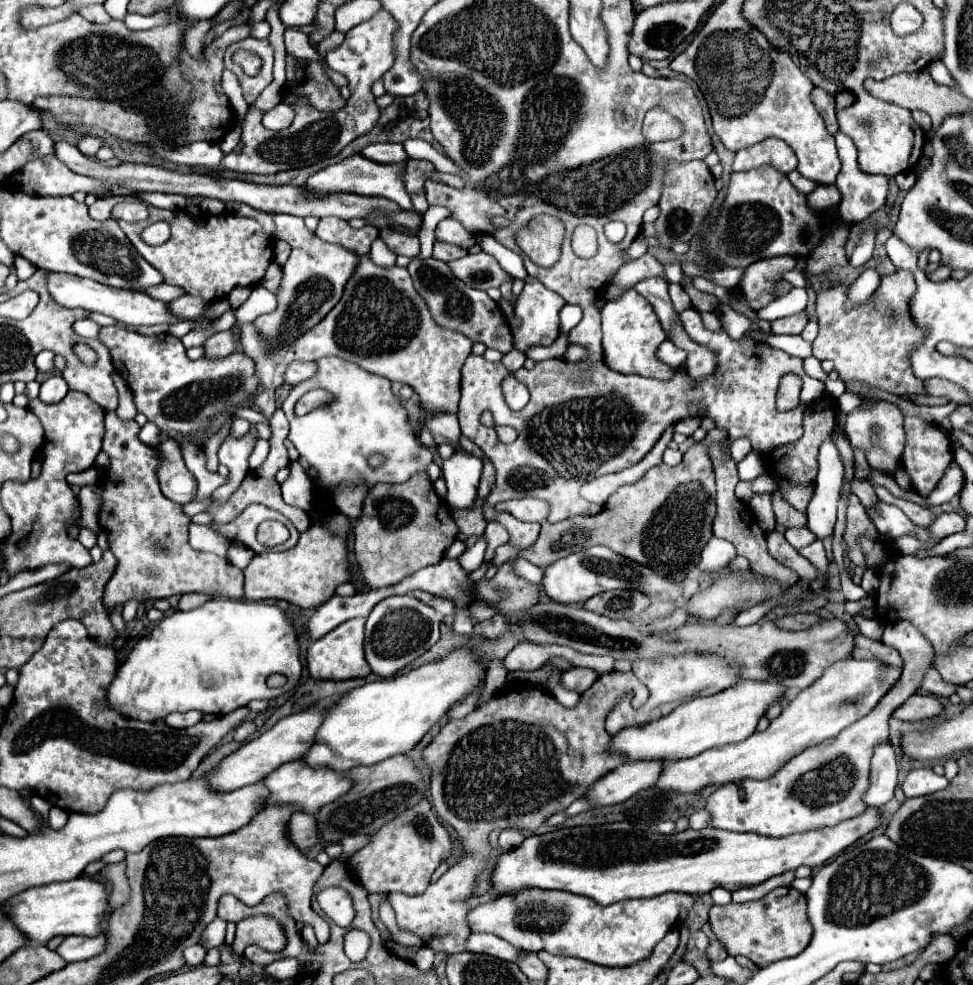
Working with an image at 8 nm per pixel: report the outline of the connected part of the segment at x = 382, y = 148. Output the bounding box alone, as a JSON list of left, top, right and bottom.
[362,144,408,164]

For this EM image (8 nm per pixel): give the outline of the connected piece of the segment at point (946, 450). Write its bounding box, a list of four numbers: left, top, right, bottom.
[902,414,954,496]

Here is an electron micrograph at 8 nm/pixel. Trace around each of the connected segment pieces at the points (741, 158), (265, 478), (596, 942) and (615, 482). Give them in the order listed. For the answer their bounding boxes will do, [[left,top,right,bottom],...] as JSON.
[[732,138,798,174],[206,408,310,532],[466,890,694,966],[582,426,674,504]]

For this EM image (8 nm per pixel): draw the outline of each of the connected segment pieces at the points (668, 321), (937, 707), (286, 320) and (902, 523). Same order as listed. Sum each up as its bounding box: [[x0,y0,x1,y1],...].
[[634,278,676,340],[892,694,942,720],[254,214,358,344],[866,502,928,540]]

